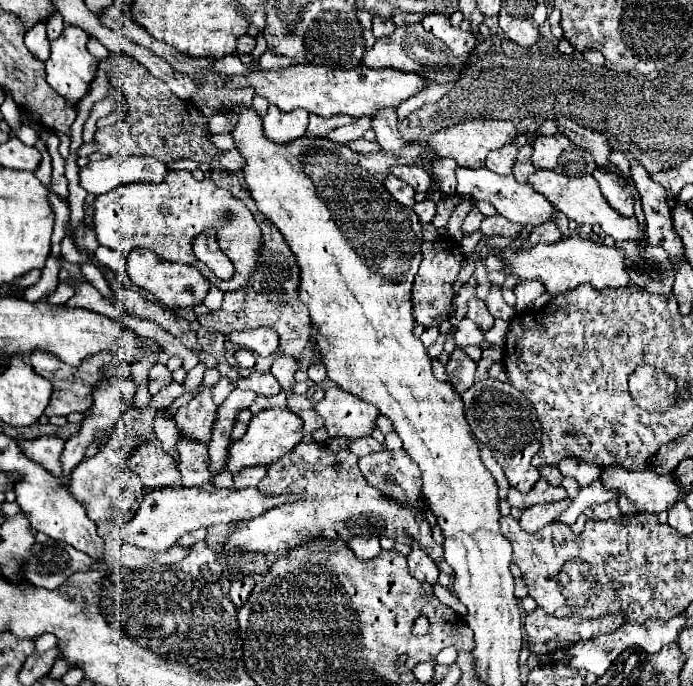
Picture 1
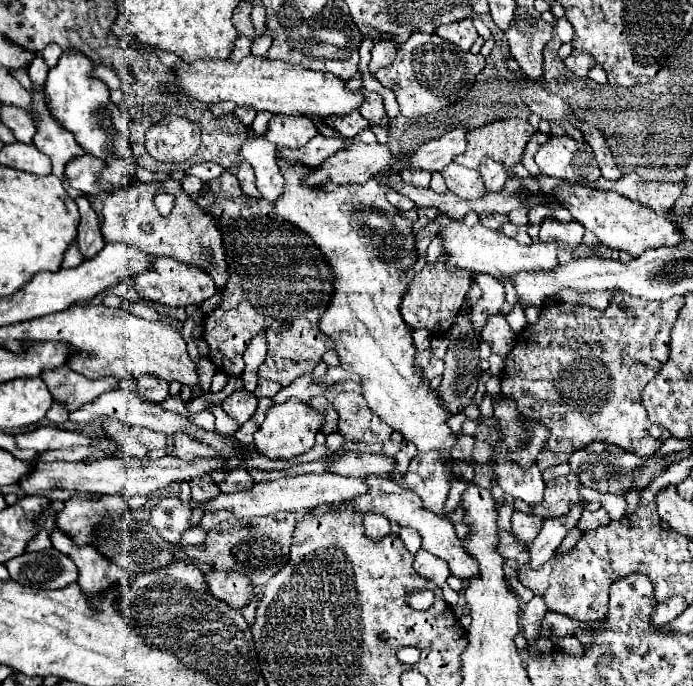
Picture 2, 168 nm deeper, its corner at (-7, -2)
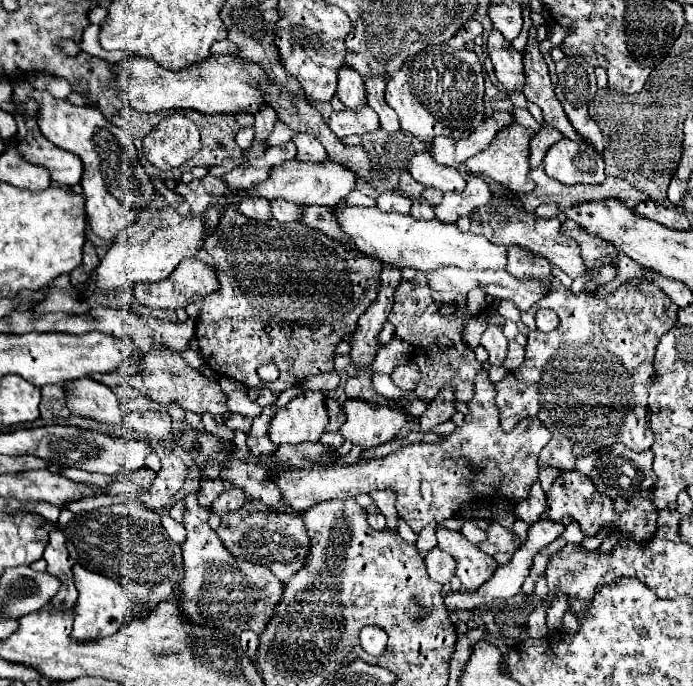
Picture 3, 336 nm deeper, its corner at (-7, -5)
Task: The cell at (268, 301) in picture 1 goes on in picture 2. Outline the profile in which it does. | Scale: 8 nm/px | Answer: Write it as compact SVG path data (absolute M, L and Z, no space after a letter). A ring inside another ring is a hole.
M248 198L248 202L232 202L224 204L222 208L216 206L216 210L210 208L206 214L218 220L230 272L230 280L222 288L222 304L204 316L202 338L208 344L208 358L224 374L240 376L244 372L242 354L246 350L246 344L250 344L250 338L260 334L264 326L268 326L268 354L256 374L282 386L290 386L302 374L312 374L316 364L322 360L322 354L334 348L332 340L318 328L318 320L328 308L334 292L334 272L322 258L324 254L318 246L314 246L314 240L306 232L300 232L294 224L280 218L274 212L274 206L264 198L262 202L250 202Z

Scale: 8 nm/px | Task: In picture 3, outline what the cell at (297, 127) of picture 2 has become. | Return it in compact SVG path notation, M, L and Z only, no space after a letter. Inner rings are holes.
M296 133L292 137L292 143L298 149L300 161L322 161L322 159L326 159L326 149L310 133Z

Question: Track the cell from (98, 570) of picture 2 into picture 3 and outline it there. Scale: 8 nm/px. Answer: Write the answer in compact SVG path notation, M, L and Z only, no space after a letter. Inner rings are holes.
M74 565L74 583L78 589L78 601L76 601L76 617L74 617L74 629L72 637L78 641L90 641L90 639L100 639L106 635L114 635L124 621L128 619L128 591L122 589L118 581L112 577L104 577L100 573L92 573L88 569L82 569L82 565Z

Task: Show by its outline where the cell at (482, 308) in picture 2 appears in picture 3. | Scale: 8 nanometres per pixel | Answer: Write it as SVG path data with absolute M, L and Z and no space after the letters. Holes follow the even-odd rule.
M482 315L472 317L472 319L468 321L468 325L466 325L464 333L462 333L464 343L466 343L470 349L474 349L474 347L480 343L480 335L484 333L484 329L486 329L486 327L488 327L488 323L484 321L484 317L482 317Z

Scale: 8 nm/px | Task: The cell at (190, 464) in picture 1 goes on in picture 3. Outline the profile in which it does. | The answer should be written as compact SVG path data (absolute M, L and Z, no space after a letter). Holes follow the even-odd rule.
M188 493L184 497L184 505L186 505L184 509L186 541L182 543L184 581L180 583L182 595L180 607L184 611L184 617L190 619L192 623L210 625L234 635L240 635L244 629L252 629L254 633L260 635L270 617L274 615L274 607L282 599L284 583L278 581L266 565L234 559L226 551L218 535L208 525L210 509L198 503L196 493Z

